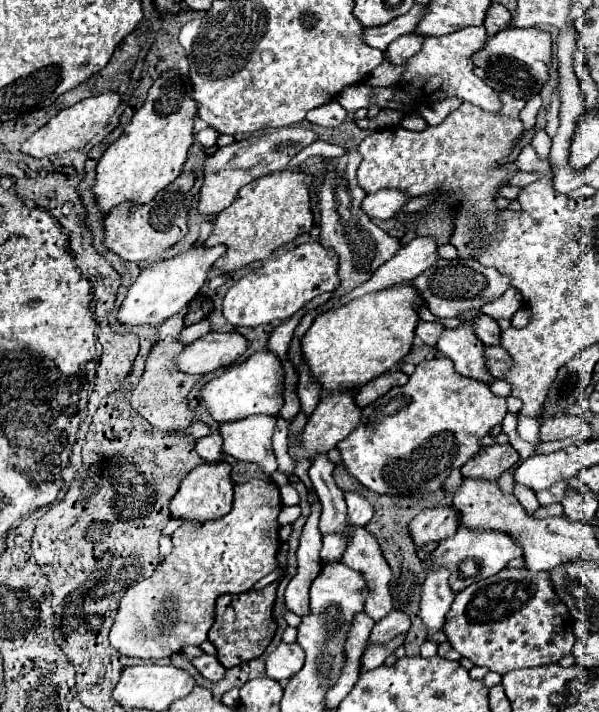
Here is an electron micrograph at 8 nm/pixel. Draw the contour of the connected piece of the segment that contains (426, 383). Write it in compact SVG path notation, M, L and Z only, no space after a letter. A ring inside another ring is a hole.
M433 358L421 362L409 376L409 382L405 386L391 388L385 396L381 396L381 400L365 406L359 426L335 448L341 454L341 464L345 466L345 470L355 476L365 488L395 498L419 498L443 488L451 470L461 468L483 448L481 438L487 436L493 426L501 424L505 414L507 400L503 396L495 396L481 380L457 374L449 358Z

